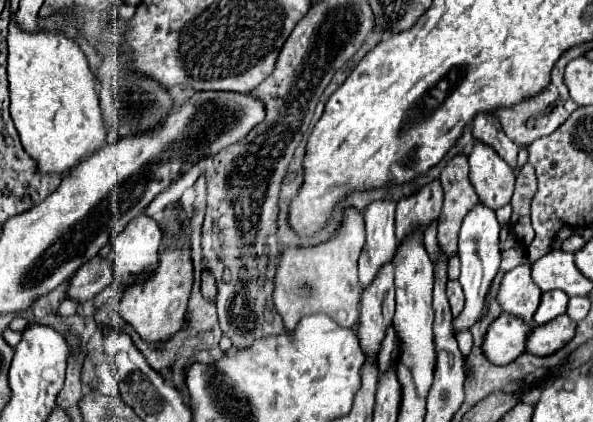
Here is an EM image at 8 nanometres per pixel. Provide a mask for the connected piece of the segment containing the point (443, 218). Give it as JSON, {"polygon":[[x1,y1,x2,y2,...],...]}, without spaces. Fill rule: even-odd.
{"polygon":[[456,156,442,170,440,184,444,190,444,206,438,220,438,244,452,258,458,254,458,230,464,216,478,204,478,196,468,178,468,158]]}

